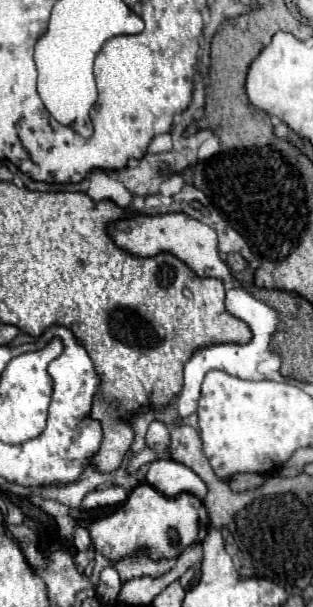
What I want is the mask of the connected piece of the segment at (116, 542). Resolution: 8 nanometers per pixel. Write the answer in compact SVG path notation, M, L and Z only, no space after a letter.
M140 483L116 512L98 520L82 520L82 526L90 532L94 548L112 562L128 558L140 550L146 552L146 556L152 560L162 560L178 558L184 548L202 540L198 520L208 520L208 514L202 500L196 496L178 494L168 498L149 484Z

